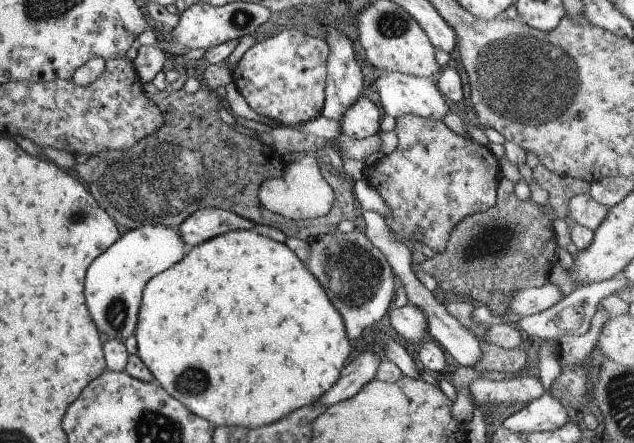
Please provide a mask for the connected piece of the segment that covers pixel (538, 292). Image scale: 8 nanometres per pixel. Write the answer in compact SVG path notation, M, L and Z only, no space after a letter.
M545 283L540 288L531 287L513 292L510 296L510 312L524 315L540 313L557 304L564 296L552 283Z

